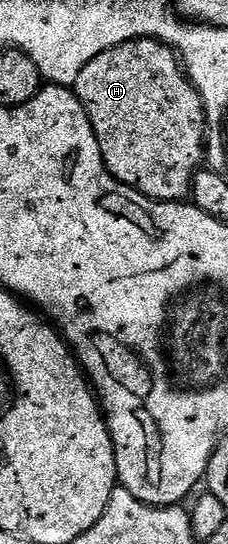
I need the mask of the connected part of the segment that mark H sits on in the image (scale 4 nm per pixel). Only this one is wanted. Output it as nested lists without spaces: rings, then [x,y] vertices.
[[[130,40],[121,46],[113,46],[113,50],[105,50],[105,54],[97,54],[97,58],[93,58],[93,62],[89,62],[89,66],[85,66],[85,70],[81,70],[81,74],[77,74],[73,91],[77,94],[81,106],[85,106],[85,114],[89,114],[89,122],[93,126],[93,134],[97,134],[97,146],[101,146],[101,158],[105,162],[105,166],[112,178],[119,181],[120,184],[145,194],[151,200],[183,202],[190,197],[193,178],[196,172],[200,171],[205,164],[203,139],[207,129],[207,115],[203,109],[201,94],[191,85],[191,79],[183,71],[183,65],[176,49],[163,44],[159,40]]]

